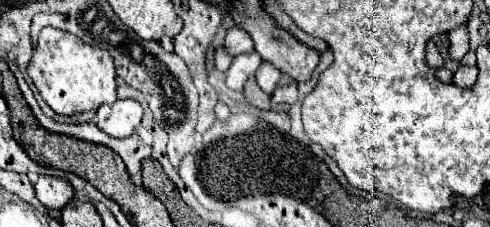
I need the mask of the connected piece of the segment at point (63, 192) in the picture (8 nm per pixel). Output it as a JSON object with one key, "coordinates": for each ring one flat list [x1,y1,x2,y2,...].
{"coordinates":[[41,175,37,179,35,193,37,193,37,199,47,209,63,209,69,203,69,199,75,195,75,191,67,179,47,177,47,175]]}

